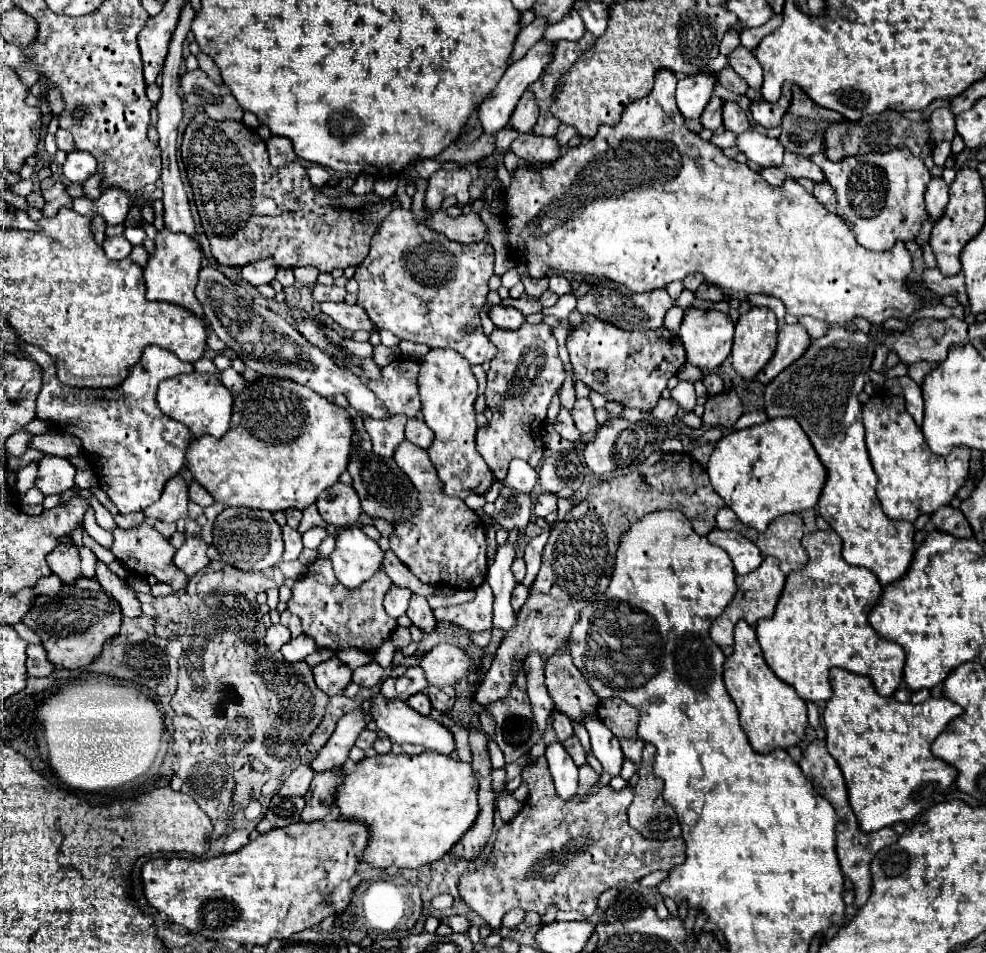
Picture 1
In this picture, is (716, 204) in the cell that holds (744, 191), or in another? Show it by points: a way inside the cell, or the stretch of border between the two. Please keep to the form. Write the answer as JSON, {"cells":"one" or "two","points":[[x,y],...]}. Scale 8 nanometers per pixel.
{"cells":"one","points":[[746,196]]}

